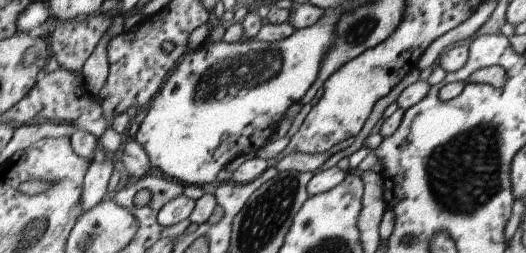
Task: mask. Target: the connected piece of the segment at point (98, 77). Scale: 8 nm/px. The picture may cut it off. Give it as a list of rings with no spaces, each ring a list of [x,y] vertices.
[[[115,16],[112,18],[110,27],[98,40],[95,48],[84,62],[82,69],[83,87],[93,97],[97,97],[98,92],[101,90],[106,76],[108,75],[108,62],[106,59],[106,44],[109,38],[114,34],[120,33],[122,30],[121,16]]]

